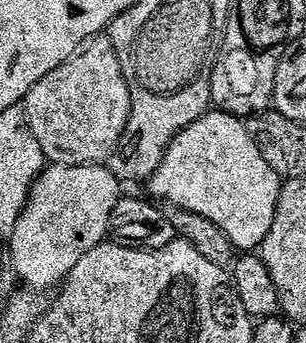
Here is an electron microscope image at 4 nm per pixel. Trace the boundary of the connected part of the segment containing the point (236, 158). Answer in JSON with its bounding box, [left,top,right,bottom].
[148,110,283,250]

